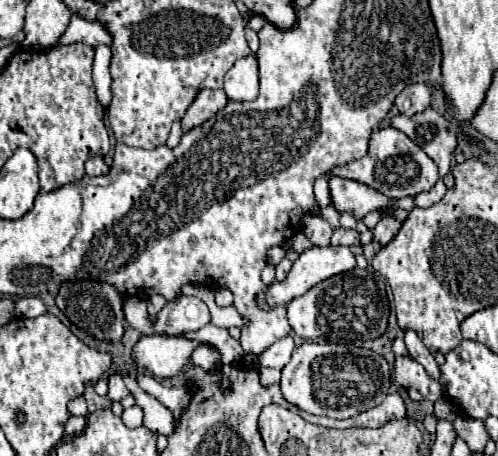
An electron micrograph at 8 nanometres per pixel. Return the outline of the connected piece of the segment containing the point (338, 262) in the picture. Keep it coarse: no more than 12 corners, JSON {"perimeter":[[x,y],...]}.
{"perimeter":[[347,246],[301,252],[283,282],[255,298],[271,310],[315,284],[353,270]]}

